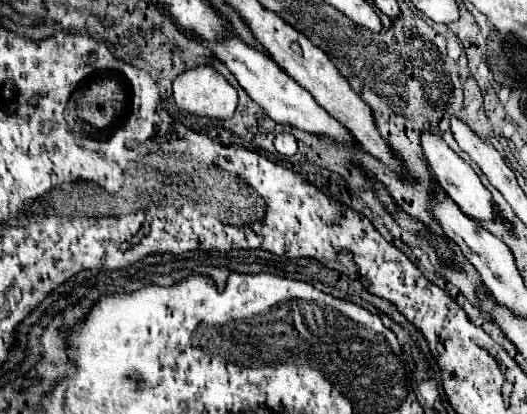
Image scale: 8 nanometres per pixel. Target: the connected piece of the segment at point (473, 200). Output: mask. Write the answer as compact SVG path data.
M422 133L420 145L422 145L422 153L424 153L428 165L432 167L434 175L438 177L440 185L446 189L446 193L448 193L454 201L458 201L460 209L462 209L468 217L472 217L472 219L476 219L476 221L488 221L488 223L492 223L492 221L494 221L492 195L490 195L490 191L480 183L480 179L478 179L478 175L474 173L474 169L472 169L460 155L456 155L438 135Z

